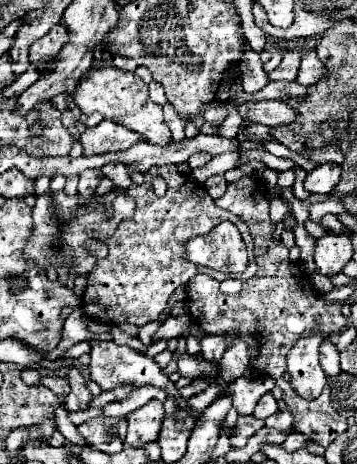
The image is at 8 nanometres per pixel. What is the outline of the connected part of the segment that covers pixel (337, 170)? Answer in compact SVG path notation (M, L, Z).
M319 164L317 168L313 168L307 178L305 178L305 190L309 190L311 194L329 194L341 178L341 166L339 164Z

